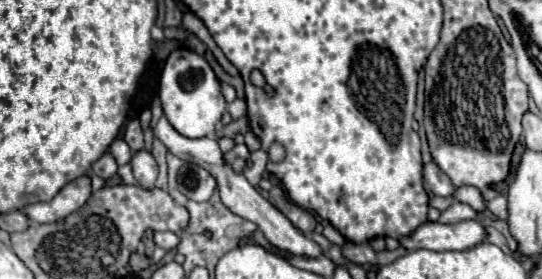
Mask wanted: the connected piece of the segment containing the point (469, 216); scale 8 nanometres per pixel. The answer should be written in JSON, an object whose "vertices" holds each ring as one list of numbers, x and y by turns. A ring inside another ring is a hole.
{"vertices":[[454,202,448,210,444,210,438,218,440,224,456,224,456,222,462,222,462,220,474,220,478,218,478,212,474,212,468,204,462,204,462,202]]}

